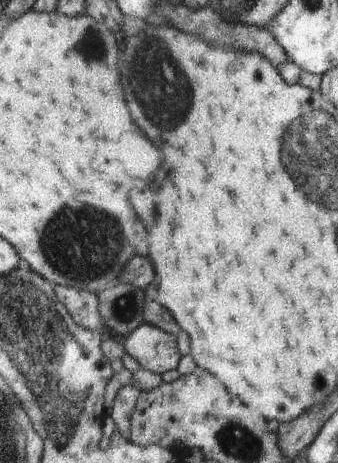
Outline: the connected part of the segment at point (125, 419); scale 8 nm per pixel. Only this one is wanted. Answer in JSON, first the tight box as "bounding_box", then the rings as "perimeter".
{"bounding_box":[111,385,142,441],"perimeter":[[[127,385],[120,389],[114,403],[111,419],[114,421],[114,429],[120,432],[130,441],[133,436],[133,413],[141,401],[142,390],[132,385]]]}

